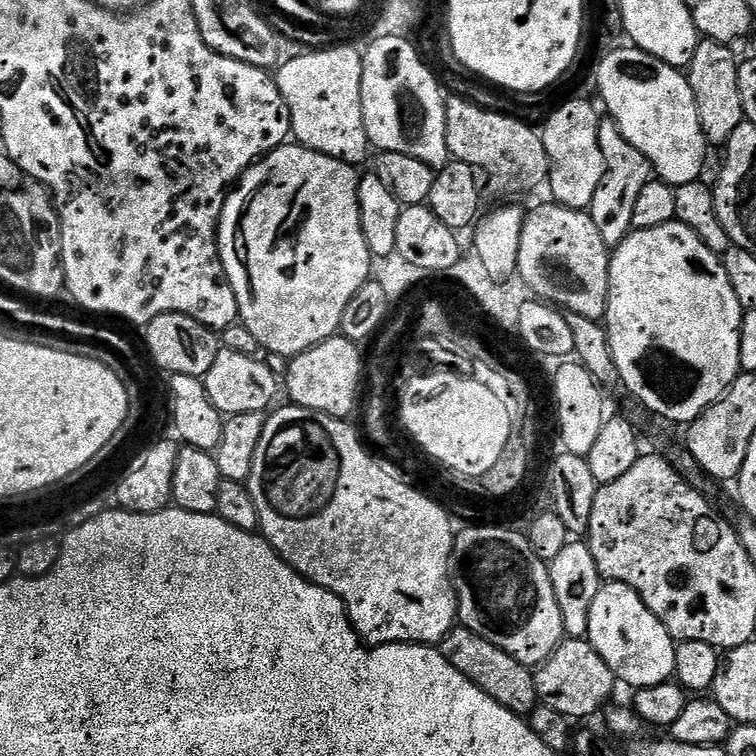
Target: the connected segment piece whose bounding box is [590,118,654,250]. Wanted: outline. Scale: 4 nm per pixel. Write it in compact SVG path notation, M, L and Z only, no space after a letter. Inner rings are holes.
M610 118L600 121L598 130L598 146L602 146L602 158L604 159L604 177L594 193L590 214L594 218L594 226L598 226L598 234L602 234L602 242L611 250L622 243L628 233L633 231L634 206L638 203L638 193L642 186L646 186L648 180L653 179L652 163L626 138L622 138L622 130Z

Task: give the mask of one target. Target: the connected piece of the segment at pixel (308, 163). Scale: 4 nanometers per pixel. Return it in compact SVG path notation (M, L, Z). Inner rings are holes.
M285 142L268 155L261 156L251 168L247 168L244 175L229 192L220 215L218 233L222 266L226 270L230 286L238 298L239 323L244 324L246 330L250 330L250 334L254 334L254 338L258 338L261 349L265 353L273 352L291 358L318 346L323 340L337 335L340 332L342 314L346 314L346 306L350 306L350 298L354 298L354 294L358 294L358 290L362 290L362 286L368 283L373 275L374 258L366 246L366 238L362 238L362 226L360 225L360 207L358 206L360 178L361 173L351 164L338 162L338 158L318 154L314 150L302 147L301 144Z

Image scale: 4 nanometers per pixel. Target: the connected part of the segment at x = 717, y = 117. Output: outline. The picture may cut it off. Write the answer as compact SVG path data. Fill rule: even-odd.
M701 39L686 69L690 90L694 90L694 102L698 106L698 122L709 145L727 145L730 134L734 134L734 130L738 130L738 126L746 120L738 86L740 64L732 50L729 45L719 44L716 40Z

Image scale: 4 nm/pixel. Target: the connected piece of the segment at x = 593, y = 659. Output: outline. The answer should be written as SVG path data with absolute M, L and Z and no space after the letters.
M565 638L554 654L550 654L548 661L535 669L534 675L537 701L550 711L569 716L572 720L584 720L594 715L611 698L612 687L618 684L610 666L606 666L586 638Z

